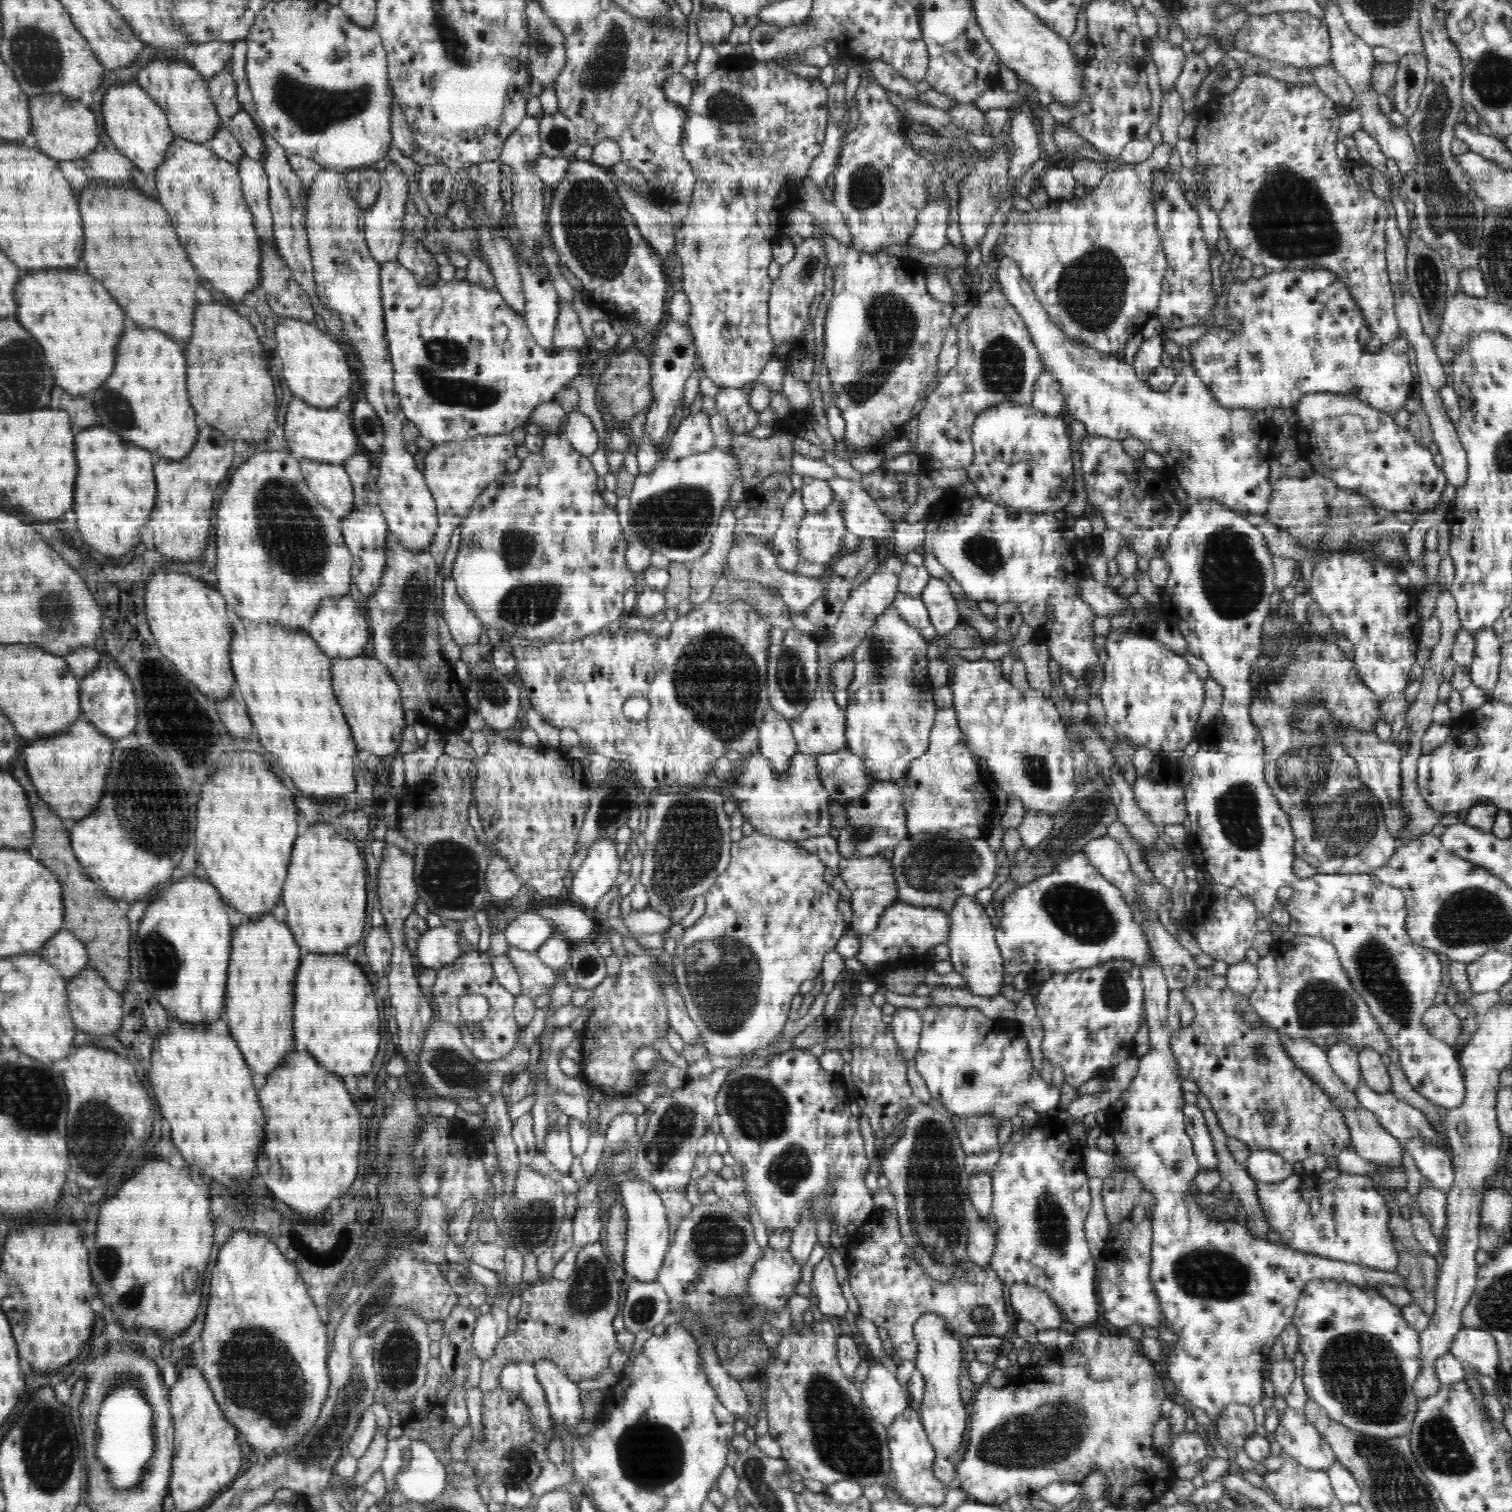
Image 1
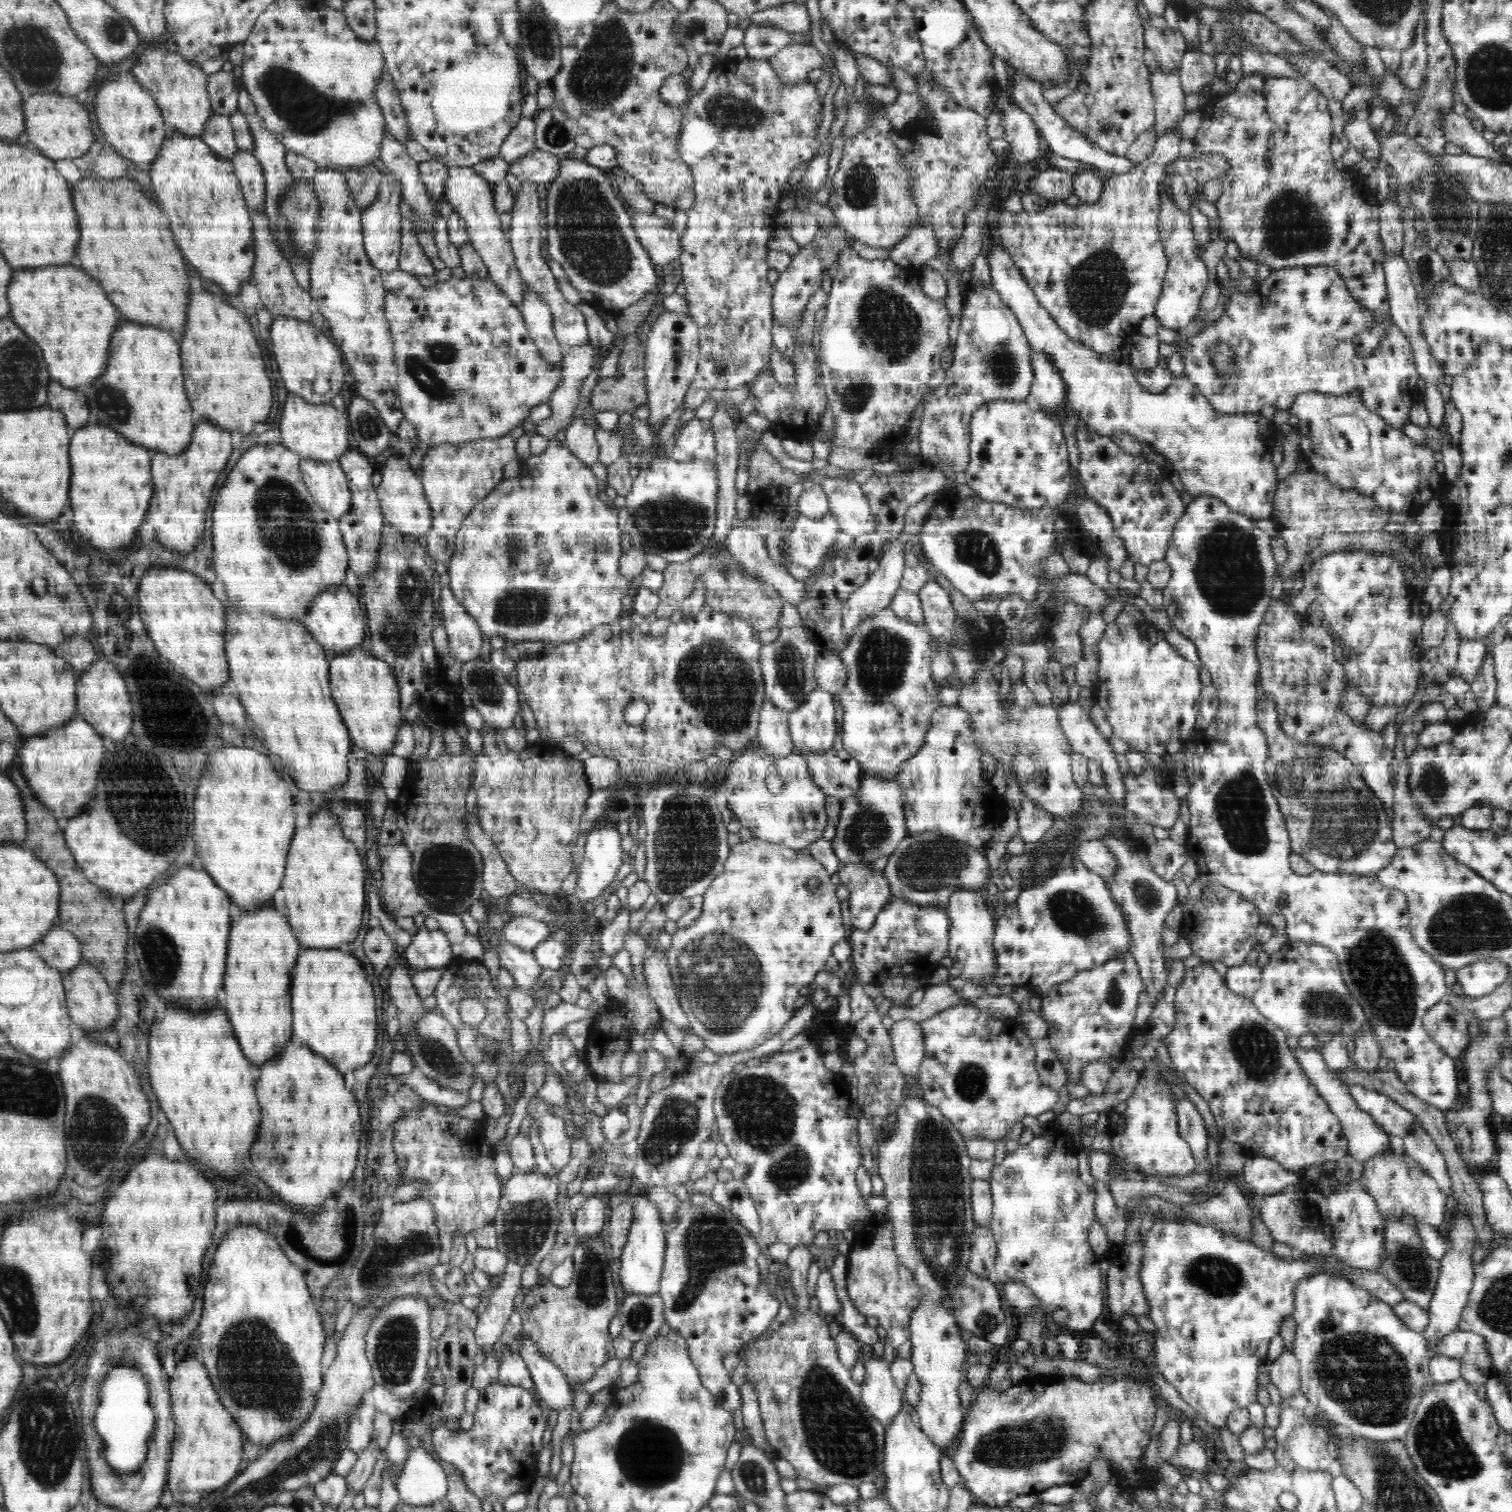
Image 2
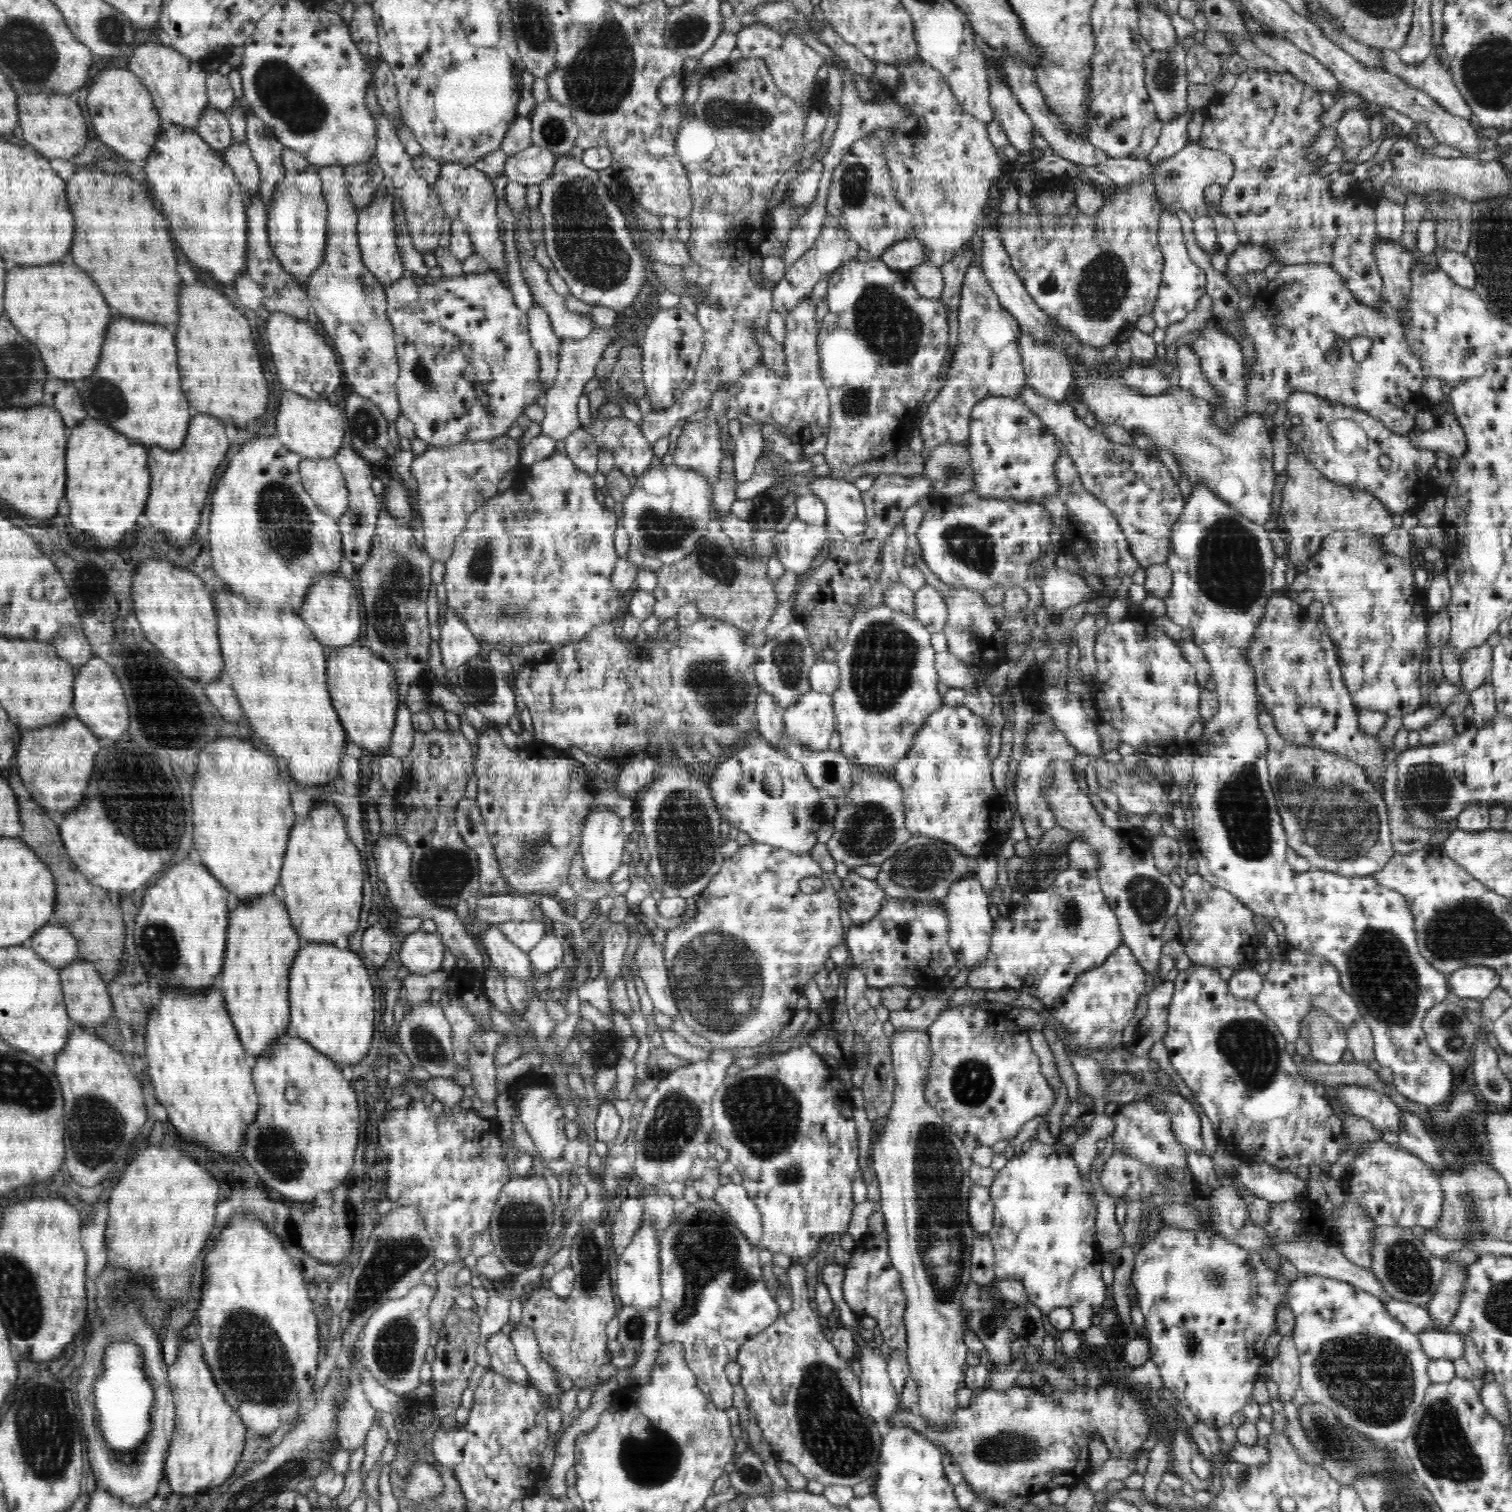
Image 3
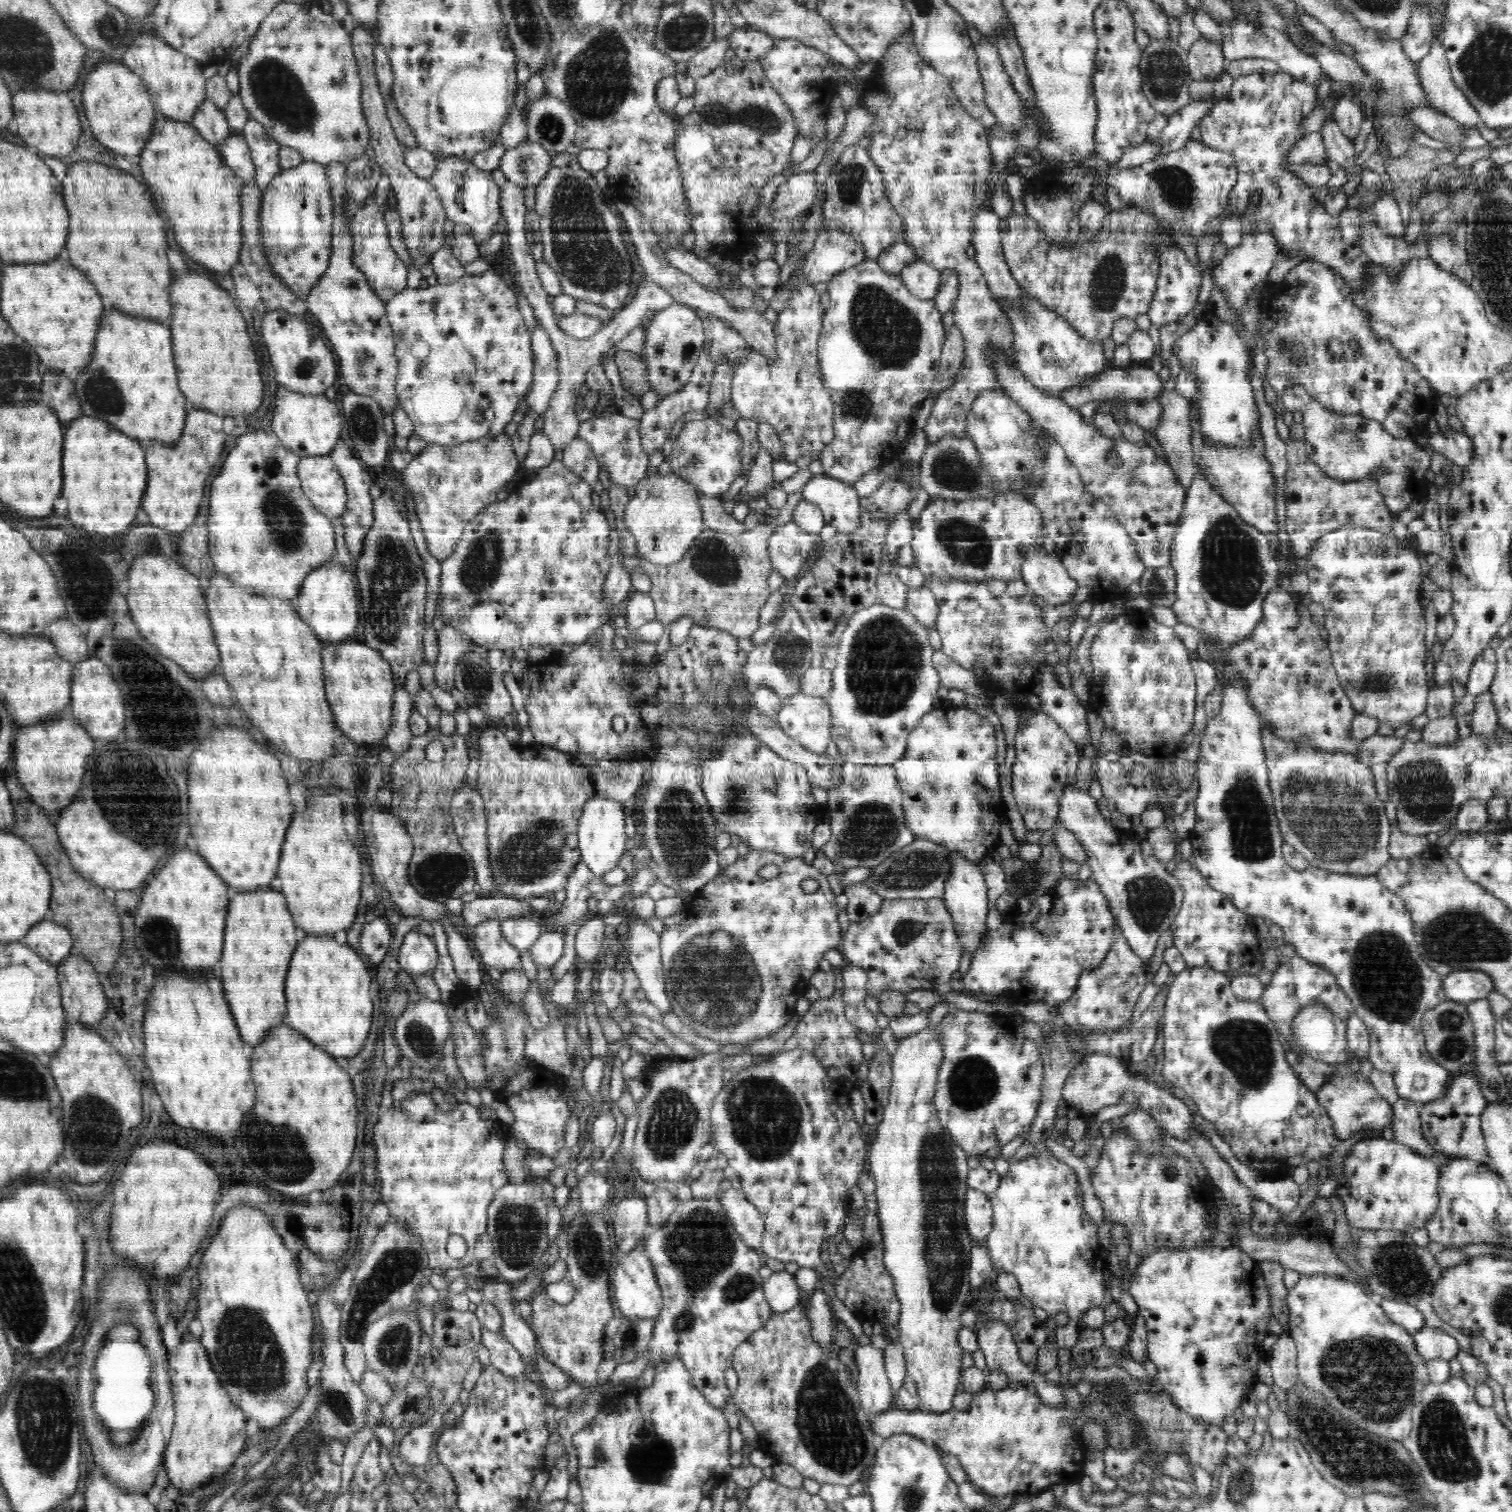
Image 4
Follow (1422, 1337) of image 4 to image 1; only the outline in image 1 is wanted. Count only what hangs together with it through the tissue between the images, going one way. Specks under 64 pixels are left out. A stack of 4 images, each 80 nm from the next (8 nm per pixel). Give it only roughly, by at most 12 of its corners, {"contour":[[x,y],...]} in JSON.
{"contour":[[1460,1329],[1449,1352],[1465,1368],[1497,1378],[1497,1342]]}

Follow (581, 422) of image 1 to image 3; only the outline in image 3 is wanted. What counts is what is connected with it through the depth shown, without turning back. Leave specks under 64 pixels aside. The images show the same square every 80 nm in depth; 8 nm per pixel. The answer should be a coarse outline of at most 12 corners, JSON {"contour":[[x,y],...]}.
{"contour":[[584,427],[561,447],[578,471],[594,477],[599,448]]}

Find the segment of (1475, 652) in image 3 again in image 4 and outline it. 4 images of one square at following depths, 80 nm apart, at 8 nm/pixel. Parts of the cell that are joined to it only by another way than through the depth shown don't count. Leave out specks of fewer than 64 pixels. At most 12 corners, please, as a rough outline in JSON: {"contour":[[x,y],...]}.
{"contour":[[1488,647],[1470,668],[1467,694],[1488,692],[1496,674],[1495,650]]}

